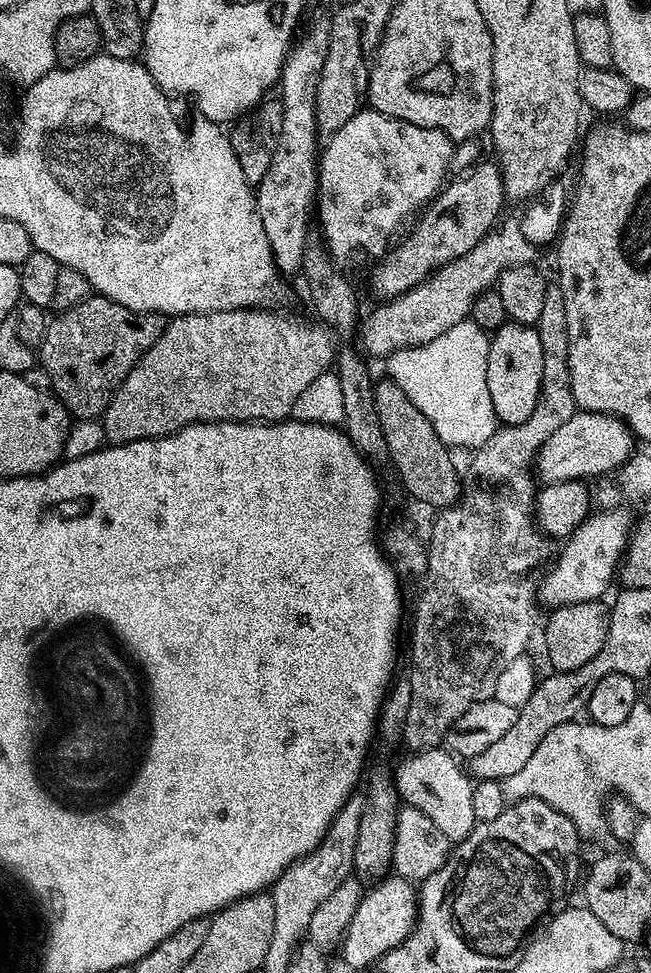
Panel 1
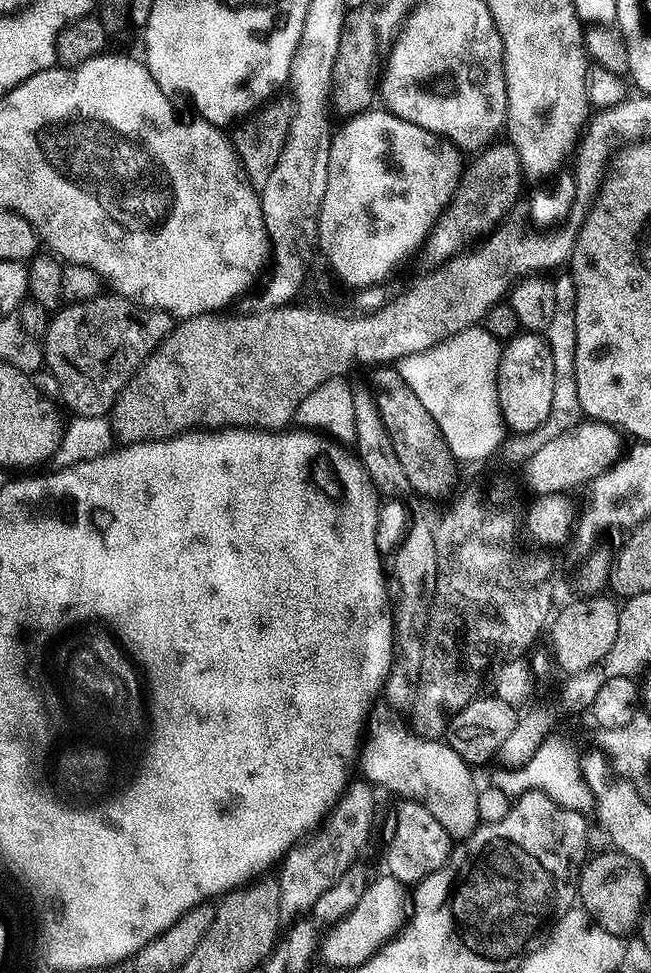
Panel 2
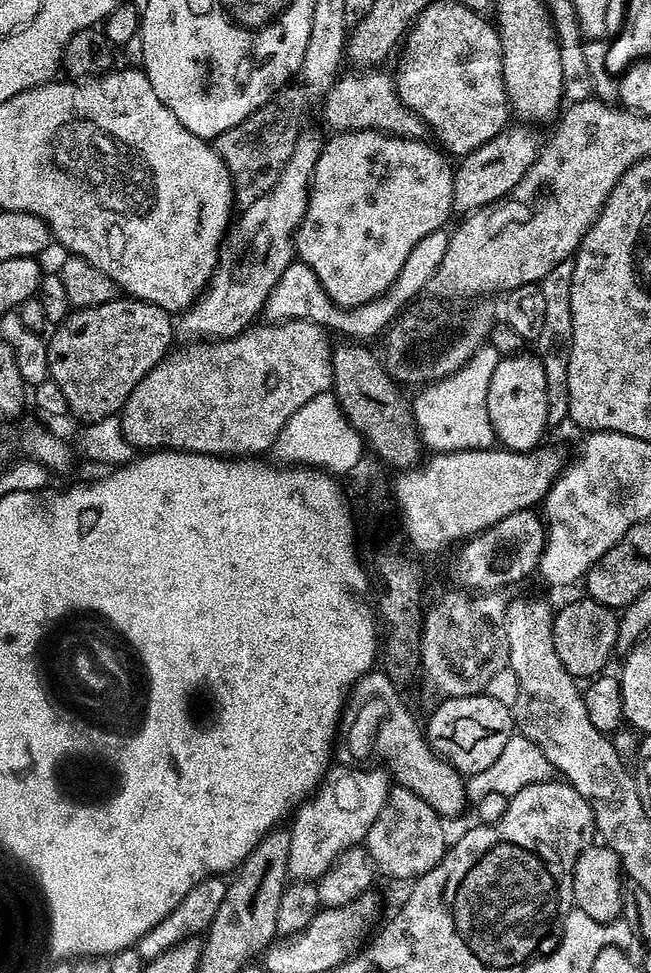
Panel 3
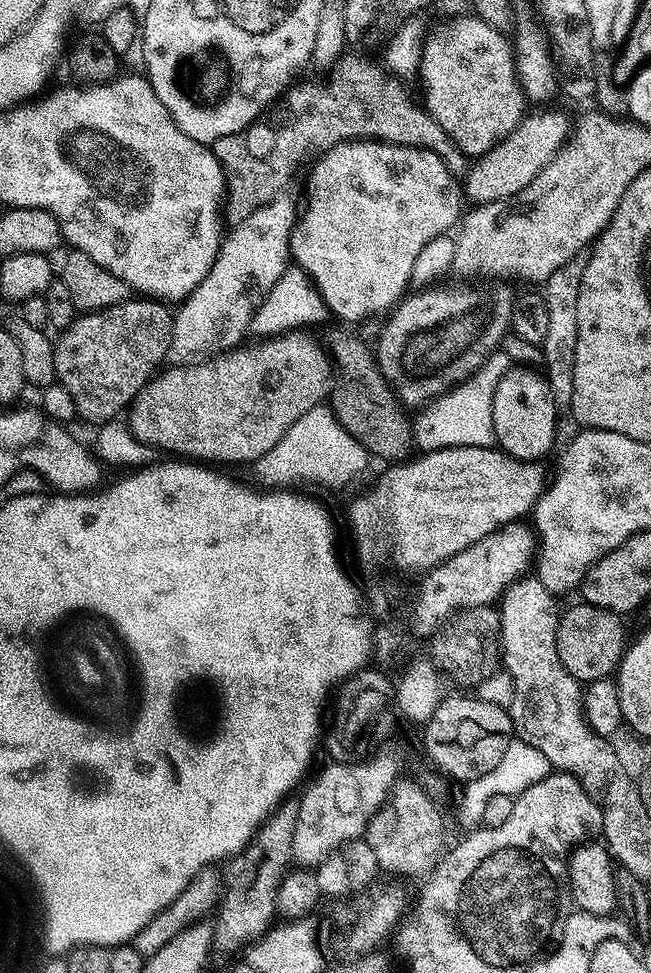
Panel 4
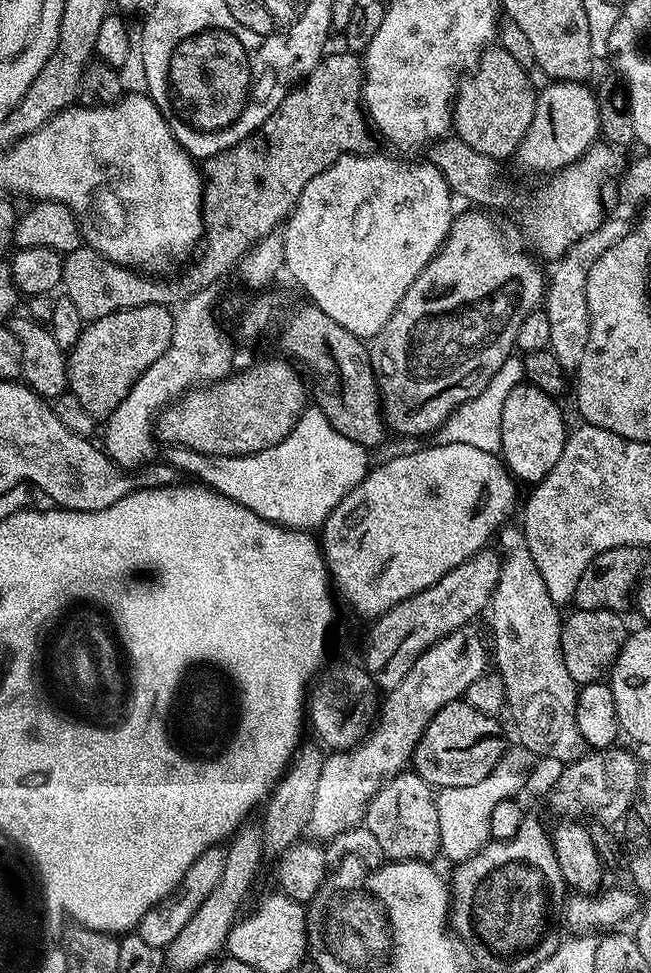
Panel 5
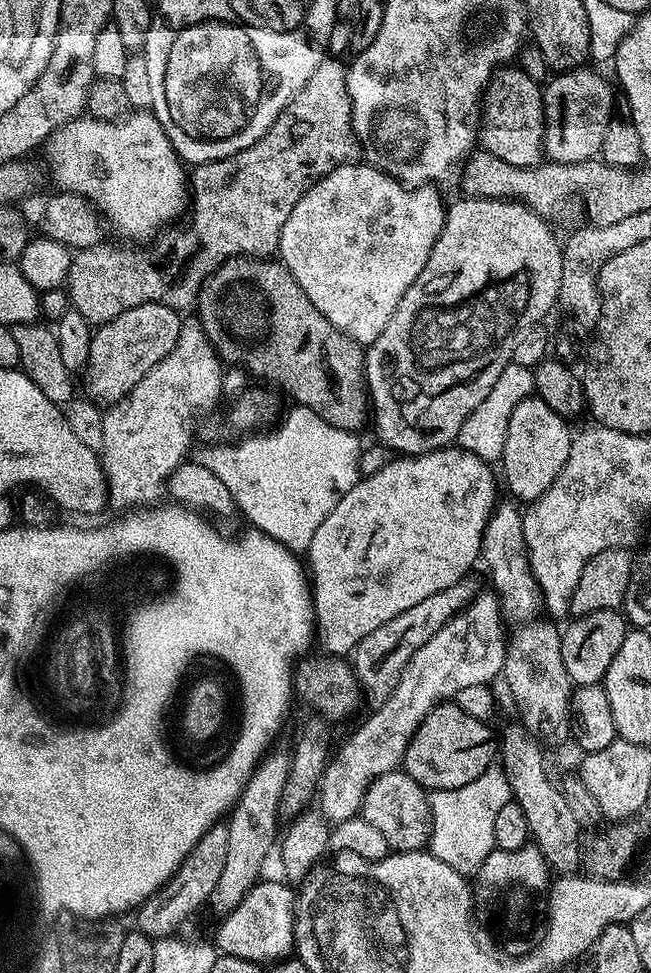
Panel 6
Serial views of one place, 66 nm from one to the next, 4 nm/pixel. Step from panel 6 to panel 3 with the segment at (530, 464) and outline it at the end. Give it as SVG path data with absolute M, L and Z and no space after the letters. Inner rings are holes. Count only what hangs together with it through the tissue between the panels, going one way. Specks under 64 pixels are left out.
M539 355L503 357L496 369L494 378L490 378L490 390L486 394L486 410L490 414L490 426L494 430L497 441L510 452L532 452L541 447L544 431L548 428L550 413L548 410L546 390L546 370Z

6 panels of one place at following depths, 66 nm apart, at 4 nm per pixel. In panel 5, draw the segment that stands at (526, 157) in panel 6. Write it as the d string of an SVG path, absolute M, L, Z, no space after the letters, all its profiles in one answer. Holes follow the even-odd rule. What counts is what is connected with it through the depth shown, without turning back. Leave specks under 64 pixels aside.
M505 48L487 49L471 75L461 79L456 89L452 122L458 139L478 150L478 154L493 156L497 162L503 161L503 156L511 157L523 142L534 118L538 92L535 87L532 89L528 76L531 76L529 69L518 66Z

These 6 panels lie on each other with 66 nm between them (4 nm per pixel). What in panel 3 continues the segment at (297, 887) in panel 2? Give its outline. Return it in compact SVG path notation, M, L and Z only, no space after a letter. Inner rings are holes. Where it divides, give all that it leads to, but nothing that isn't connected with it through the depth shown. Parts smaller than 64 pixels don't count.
M333 767L320 787L295 809L290 823L288 875L293 881L319 881L347 848L363 845L388 797L390 776L376 768Z

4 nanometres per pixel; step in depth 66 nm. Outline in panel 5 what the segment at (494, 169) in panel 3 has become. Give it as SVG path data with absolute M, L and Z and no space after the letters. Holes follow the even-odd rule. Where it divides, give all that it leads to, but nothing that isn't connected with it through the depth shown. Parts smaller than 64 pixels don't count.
M562 80L545 85L544 89L539 89L532 125L516 149L514 160L532 172L548 174L573 164L597 143L600 136L600 101L597 93L593 89L591 92L584 82Z

